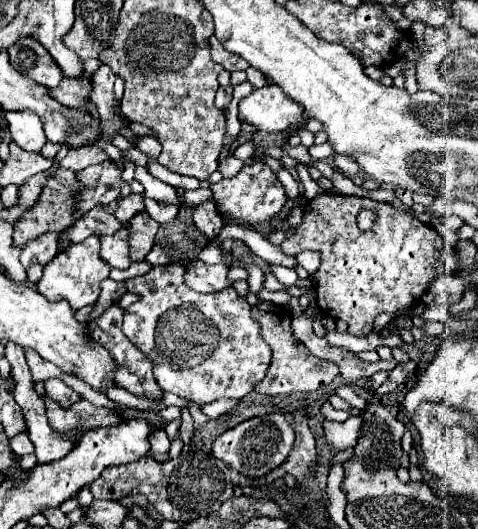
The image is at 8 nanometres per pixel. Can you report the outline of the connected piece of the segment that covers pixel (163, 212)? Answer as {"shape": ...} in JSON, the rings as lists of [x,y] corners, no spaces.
{"shape":[[[146,198],[144,204],[146,204],[146,210],[150,212],[150,216],[156,222],[160,222],[162,226],[172,226],[174,224],[174,218],[176,218],[179,210],[177,206],[160,204],[151,198]]]}

